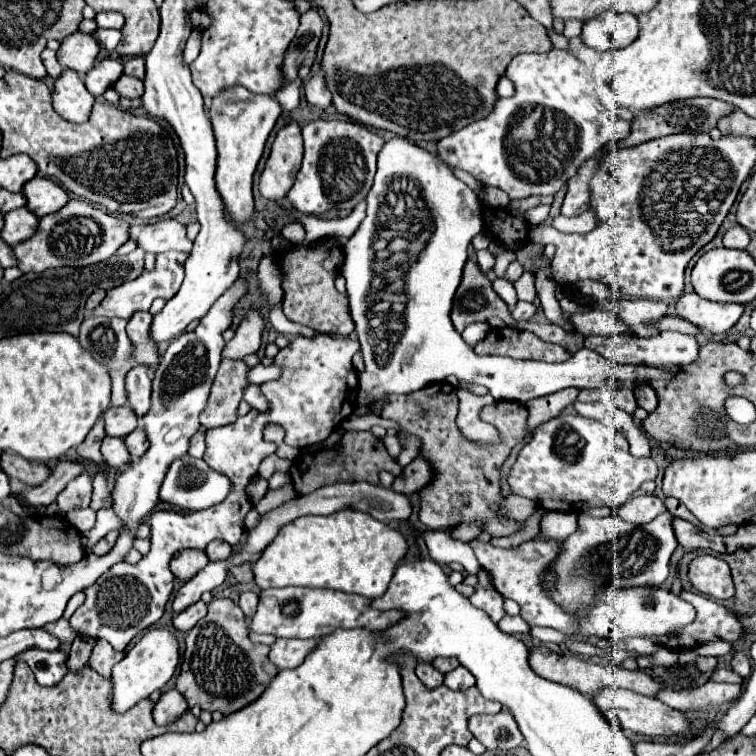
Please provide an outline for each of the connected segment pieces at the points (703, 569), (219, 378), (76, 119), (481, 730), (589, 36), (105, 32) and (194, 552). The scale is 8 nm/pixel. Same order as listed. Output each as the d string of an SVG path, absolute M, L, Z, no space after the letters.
M696 557L688 565L688 579L696 591L712 599L728 599L734 595L730 567L718 557Z
M222 359L218 375L214 379L208 407L200 415L200 423L206 429L222 427L236 421L236 409L242 399L248 365L240 359Z
M64 69L62 75L54 81L52 105L60 115L72 123L82 123L88 119L94 105L94 97L86 91L82 79L76 71Z
M506 709L496 715L474 715L468 719L468 729L486 749L494 751L516 749L524 739L512 719L512 713Z
M612 11L596 15L592 21L584 23L580 39L586 47L596 51L610 51L618 47L628 47L638 37L638 21L630 13L616 15Z
M98 29L98 31L94 33L94 37L96 37L96 41L98 41L104 49L112 51L112 49L116 47L116 43L120 41L120 31L118 31L118 29Z
M184 549L174 555L170 561L170 569L178 579L190 581L198 571L202 571L208 565L208 555L202 549Z

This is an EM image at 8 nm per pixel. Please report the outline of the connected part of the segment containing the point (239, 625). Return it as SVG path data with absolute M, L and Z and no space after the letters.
M214 597L208 603L208 613L186 633L186 649L180 675L176 677L176 689L186 697L188 705L200 705L206 711L222 711L230 715L254 699L266 689L278 669L268 659L268 645L254 645L248 639L248 625L242 609L232 599Z

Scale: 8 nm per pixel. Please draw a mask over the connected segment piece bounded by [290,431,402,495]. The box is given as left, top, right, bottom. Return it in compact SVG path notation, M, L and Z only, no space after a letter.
M348 431L344 435L342 451L322 451L322 453L310 453L300 457L298 461L292 463L290 475L294 489L298 495L310 495L314 489L320 489L328 483L338 483L338 481L368 481L368 483L378 483L378 473L388 471L394 477L402 473L402 467L398 465L396 459L392 459L380 439L376 439L370 431Z

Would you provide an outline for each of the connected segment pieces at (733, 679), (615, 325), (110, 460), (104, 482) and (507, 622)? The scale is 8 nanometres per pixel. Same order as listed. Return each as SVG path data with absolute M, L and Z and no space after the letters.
M714 669L710 681L722 681L722 683L742 683L744 679L740 675L736 675L730 669Z
M590 309L586 313L572 313L570 323L580 335L622 335L626 333L626 325L618 321L616 315L604 309Z
M118 437L102 439L102 455L104 455L104 461L114 469L120 469L130 463L130 453L128 453L124 441Z
M96 475L94 477L94 491L92 491L92 503L90 507L94 511L98 511L100 507L110 507L112 505L112 499L110 499L110 483L104 475Z
M506 615L506 617L498 623L498 627L500 627L502 631L506 631L506 633L512 633L512 635L528 635L528 631L530 631L530 625L526 625L520 615L518 615L518 617Z

